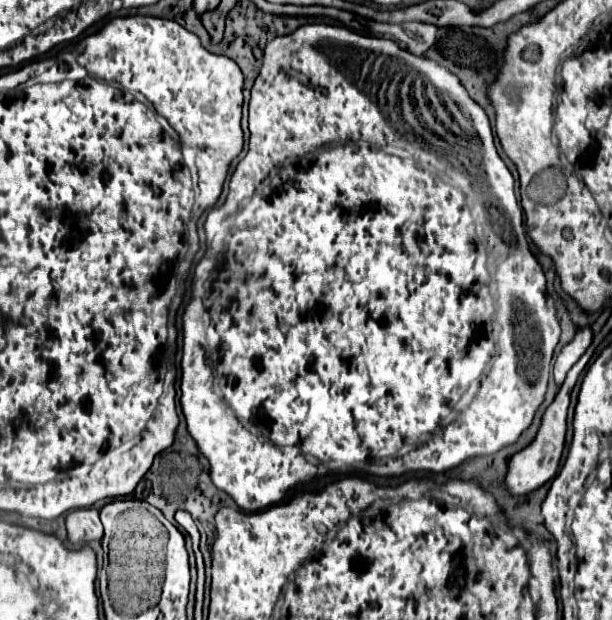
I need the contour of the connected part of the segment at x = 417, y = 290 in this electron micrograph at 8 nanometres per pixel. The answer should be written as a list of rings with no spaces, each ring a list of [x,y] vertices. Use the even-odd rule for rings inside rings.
[[[306,24],[294,30],[292,34],[278,36],[266,44],[264,62],[252,86],[248,128],[250,128],[248,154],[238,162],[232,174],[226,202],[212,209],[218,210],[214,218],[224,216],[224,224],[220,224],[218,220],[210,224],[228,226],[228,228],[220,228],[220,232],[216,232],[212,240],[208,240],[206,236],[206,244],[210,244],[210,250],[218,252],[216,268],[212,268],[210,272],[206,292],[204,290],[192,292],[192,300],[185,307],[182,316],[181,375],[186,376],[182,384],[182,412],[188,424],[188,434],[194,438],[200,454],[210,462],[210,476],[212,476],[214,486],[230,494],[232,500],[242,510],[256,512],[256,510],[282,502],[292,488],[300,484],[316,482],[320,476],[328,474],[328,466],[332,462],[338,462],[344,468],[348,466],[354,470],[364,470],[374,476],[398,478],[406,472],[438,474],[442,470],[456,468],[462,462],[472,460],[476,456],[492,456],[500,452],[502,448],[514,444],[520,438],[520,434],[532,424],[536,410],[544,402],[546,388],[548,388],[550,360],[552,360],[552,352],[560,340],[562,330],[560,330],[560,322],[556,316],[556,302],[546,292],[544,270],[528,246],[528,236],[526,236],[524,222],[522,222],[522,208],[518,206],[518,200],[514,196],[512,172],[508,170],[508,166],[496,152],[494,136],[492,136],[492,128],[490,128],[490,120],[486,112],[478,108],[478,104],[474,104],[474,100],[470,98],[470,94],[466,92],[458,76],[450,74],[446,68],[442,68],[434,60],[418,58],[406,52],[394,40],[360,36],[342,26]],[[326,140],[354,141],[346,142],[346,144],[336,144],[336,142],[326,144]],[[258,180],[266,180],[266,182],[262,184],[262,188],[256,190]],[[244,198],[248,198],[248,202],[244,206],[238,206],[238,200],[244,200]],[[498,212],[502,214],[500,218],[504,222],[504,230],[508,230],[504,232],[502,242],[506,242],[510,250],[502,250],[502,244],[498,240]],[[506,252],[510,252],[510,258],[512,258],[510,260],[510,306],[516,306],[514,310],[516,314],[514,316],[516,318],[516,366],[514,368],[512,364],[506,366],[502,360],[500,360],[500,366],[494,366],[498,358],[498,340],[502,334],[502,324],[498,322],[498,298],[500,298],[498,274],[500,274],[500,266],[504,270]],[[434,432],[438,434],[430,442],[418,444],[422,436],[434,434]],[[404,446],[416,446],[416,448],[404,456],[398,456],[398,452]],[[312,456],[320,464],[308,464]]]

